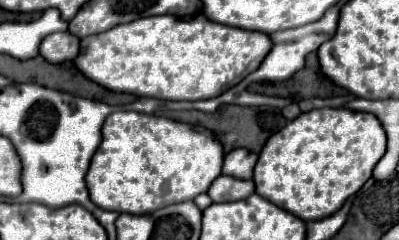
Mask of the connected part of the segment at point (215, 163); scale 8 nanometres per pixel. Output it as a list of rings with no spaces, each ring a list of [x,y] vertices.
[[[116,111],[108,115],[102,127],[102,143],[92,157],[90,169],[86,173],[86,185],[90,191],[90,199],[98,207],[118,213],[144,215],[144,213],[154,213],[164,205],[190,201],[196,195],[206,193],[212,181],[220,175],[222,159],[224,159],[222,143],[212,131],[204,127],[192,127],[180,121],[136,111]]]

